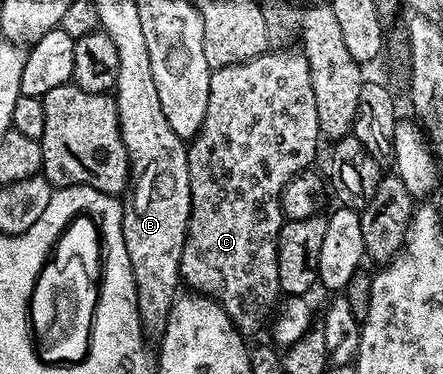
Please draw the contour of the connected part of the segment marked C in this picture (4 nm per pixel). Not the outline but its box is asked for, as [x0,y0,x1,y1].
[180,46,322,338]

